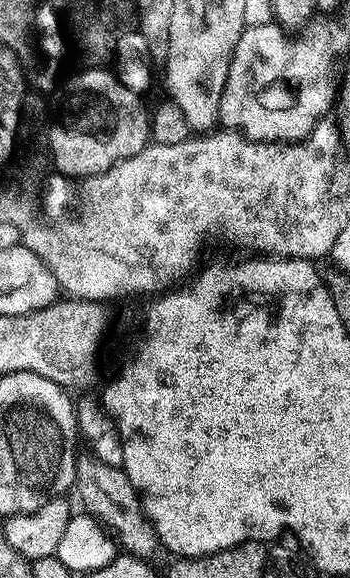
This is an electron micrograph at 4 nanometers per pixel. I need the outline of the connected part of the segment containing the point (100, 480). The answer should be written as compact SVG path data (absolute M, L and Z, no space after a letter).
M80 453L75 459L75 485L79 498L83 501L82 509L99 519L107 530L113 532L118 545L128 554L144 560L154 559L155 549L160 549L159 537L147 515L143 513L143 503L135 485L129 480L122 468L102 462L94 453Z

